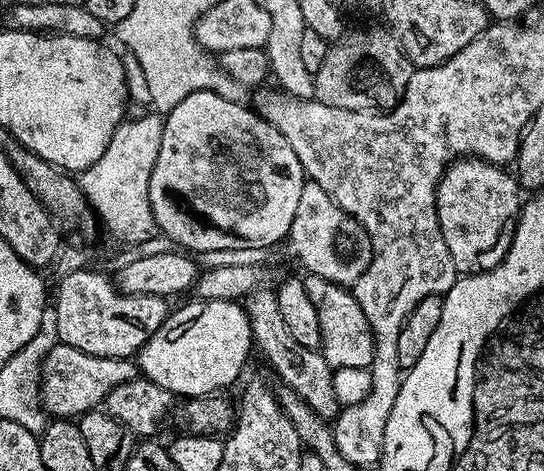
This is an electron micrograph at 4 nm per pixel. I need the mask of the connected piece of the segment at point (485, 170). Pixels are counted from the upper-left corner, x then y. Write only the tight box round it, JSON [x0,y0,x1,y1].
[436,156,520,273]

